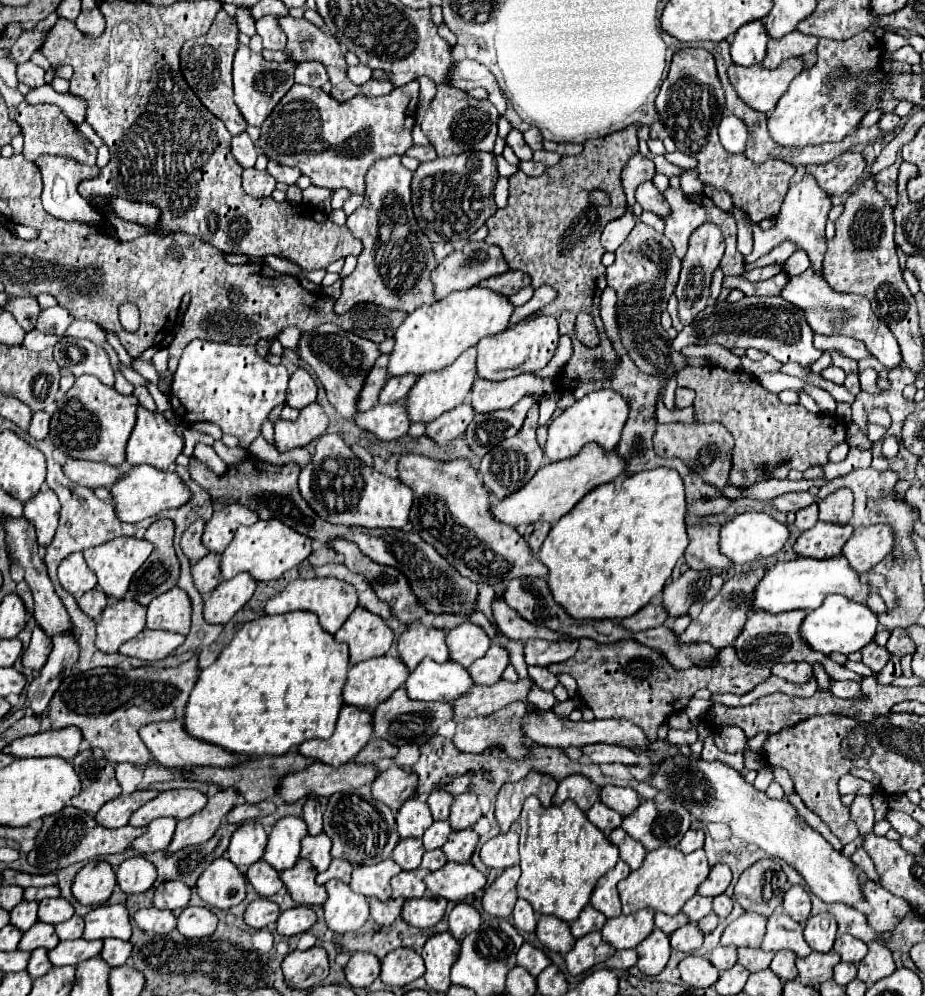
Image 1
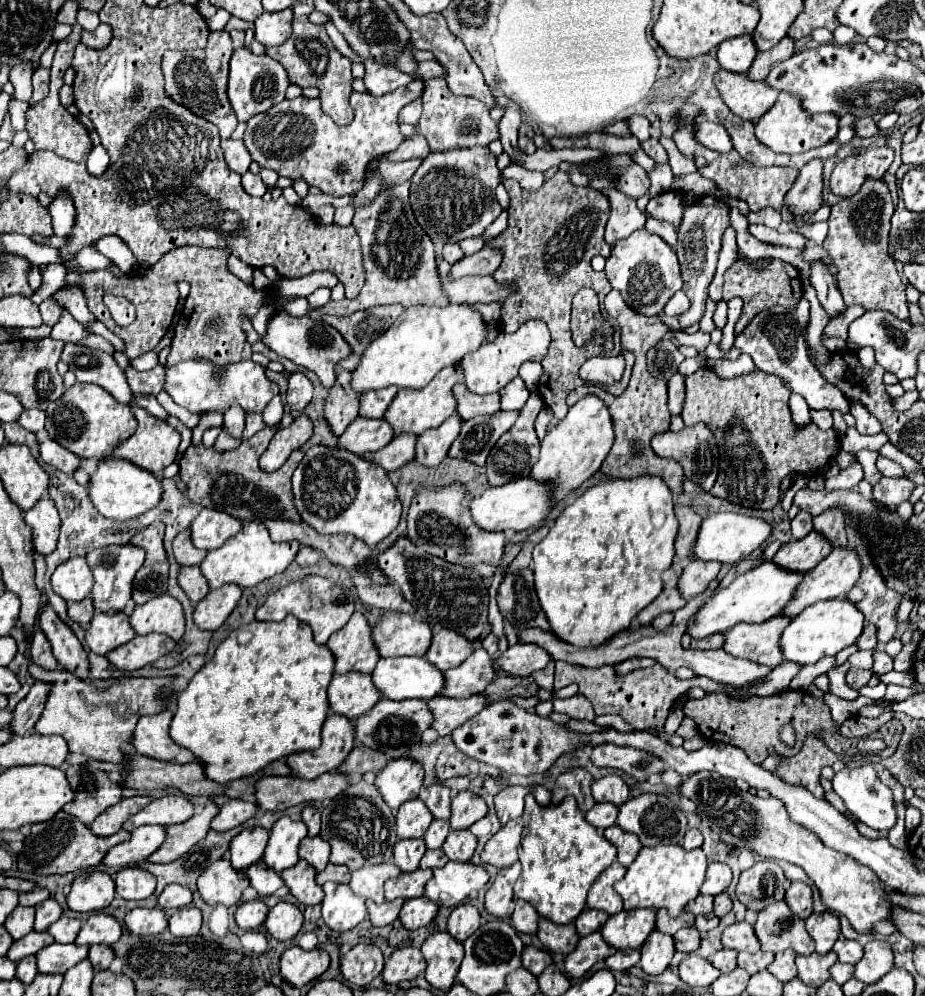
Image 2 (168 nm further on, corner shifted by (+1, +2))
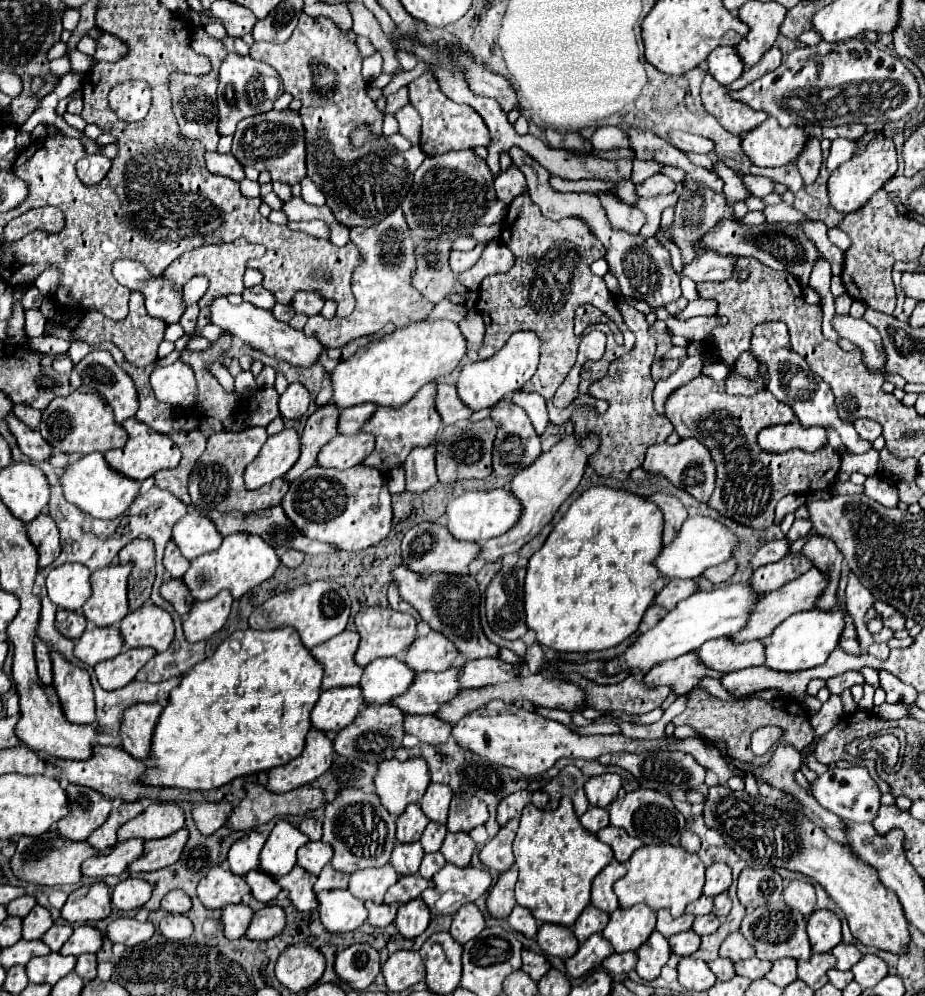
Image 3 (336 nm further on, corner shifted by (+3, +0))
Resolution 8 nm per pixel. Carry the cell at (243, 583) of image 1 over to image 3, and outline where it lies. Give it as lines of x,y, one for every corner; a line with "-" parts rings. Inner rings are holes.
223,590
207,602
195,602
183,622
183,634
187,642
199,642
213,636
223,628
231,610
231,594

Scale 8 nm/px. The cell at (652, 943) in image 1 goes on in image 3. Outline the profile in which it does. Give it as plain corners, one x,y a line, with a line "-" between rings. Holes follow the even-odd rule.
653,932
651,938
635,952
637,954
637,974
643,980
655,980
661,972
661,968
667,964
671,950
669,942
661,932

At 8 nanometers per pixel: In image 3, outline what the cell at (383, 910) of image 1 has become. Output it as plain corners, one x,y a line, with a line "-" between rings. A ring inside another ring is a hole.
367,900
365,906
367,906
367,910
369,910
367,922
369,922
371,926
379,926
379,928
389,926
389,924
395,920
395,912
397,912
397,908
399,908
399,904
373,904
371,900

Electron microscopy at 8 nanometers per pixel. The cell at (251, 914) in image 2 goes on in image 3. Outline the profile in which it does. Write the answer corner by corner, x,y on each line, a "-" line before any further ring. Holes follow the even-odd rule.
231,904
223,908
221,924
223,934
227,940
237,940
245,934
245,928
249,926
249,918
253,916
253,910
247,904

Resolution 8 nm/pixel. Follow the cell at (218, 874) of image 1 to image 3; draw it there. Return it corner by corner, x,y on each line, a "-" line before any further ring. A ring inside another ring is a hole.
225,864
209,870
209,874
201,878
197,886
197,898
207,908
225,908
229,904
239,904
245,894
249,894
245,878
233,876

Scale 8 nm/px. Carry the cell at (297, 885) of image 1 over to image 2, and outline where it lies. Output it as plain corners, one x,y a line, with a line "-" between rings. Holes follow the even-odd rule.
299,860
293,868
287,868
281,872
281,878
285,886
291,890
291,894
307,906
319,904
323,900
323,890
321,886
315,884
315,868
307,864
305,860

